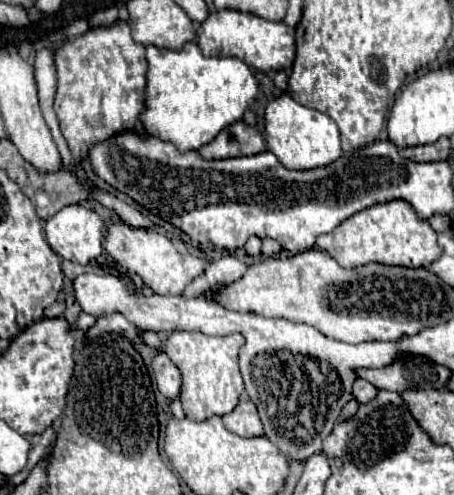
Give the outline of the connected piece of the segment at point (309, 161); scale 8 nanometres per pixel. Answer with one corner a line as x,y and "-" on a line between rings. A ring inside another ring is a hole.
289,94
277,96
265,108
265,142
267,150
273,152
289,170
319,168
341,156
337,124
323,112
297,104

